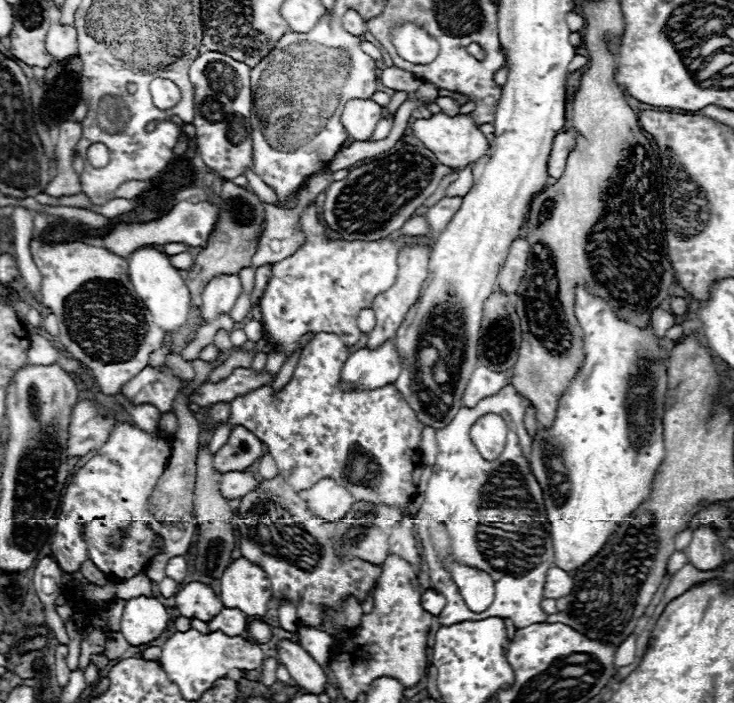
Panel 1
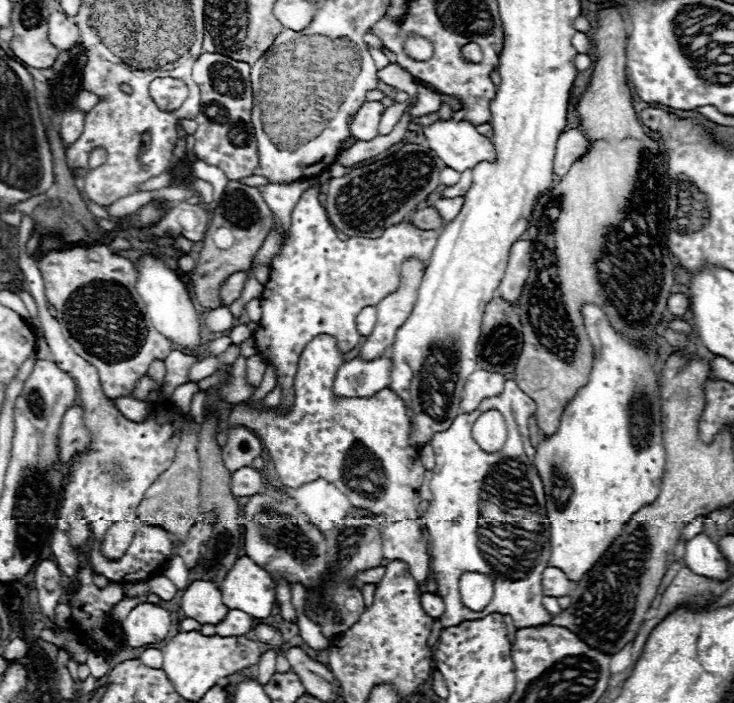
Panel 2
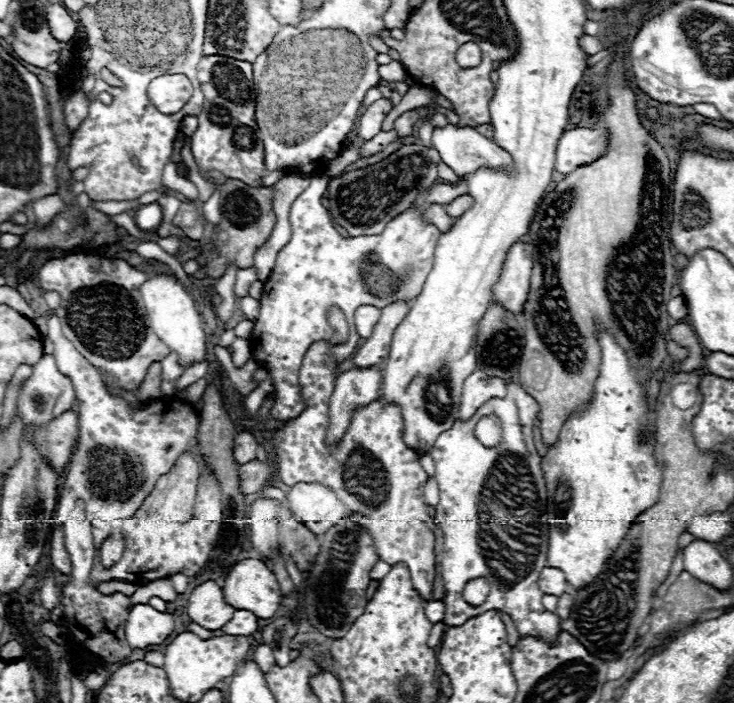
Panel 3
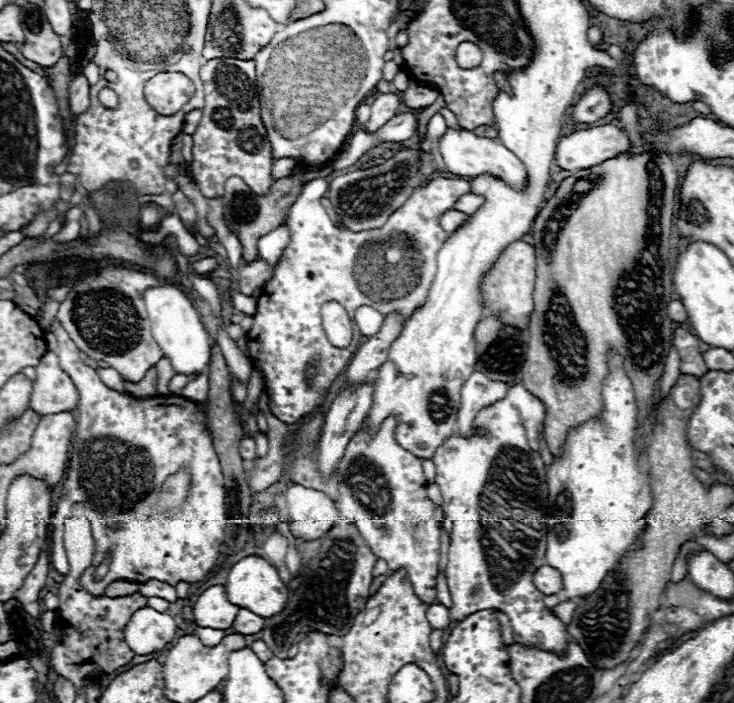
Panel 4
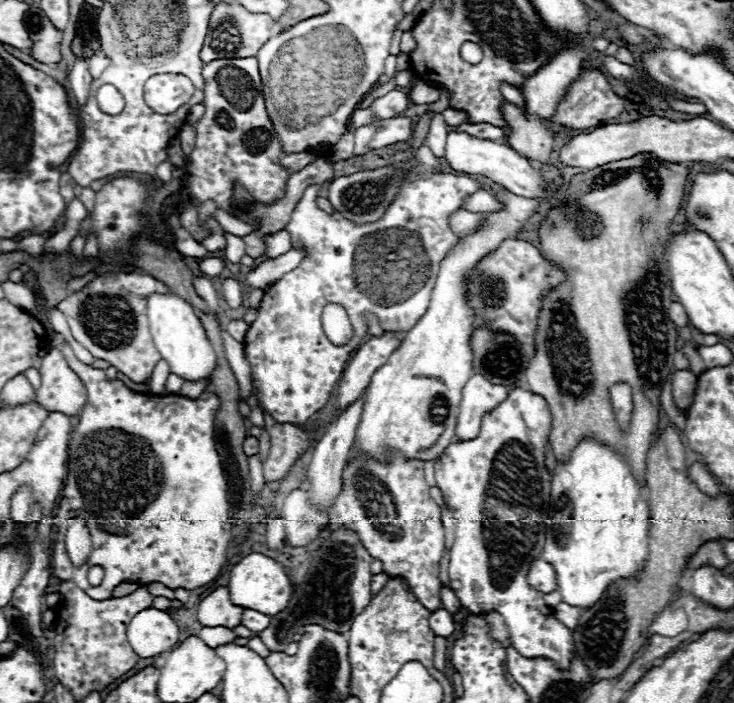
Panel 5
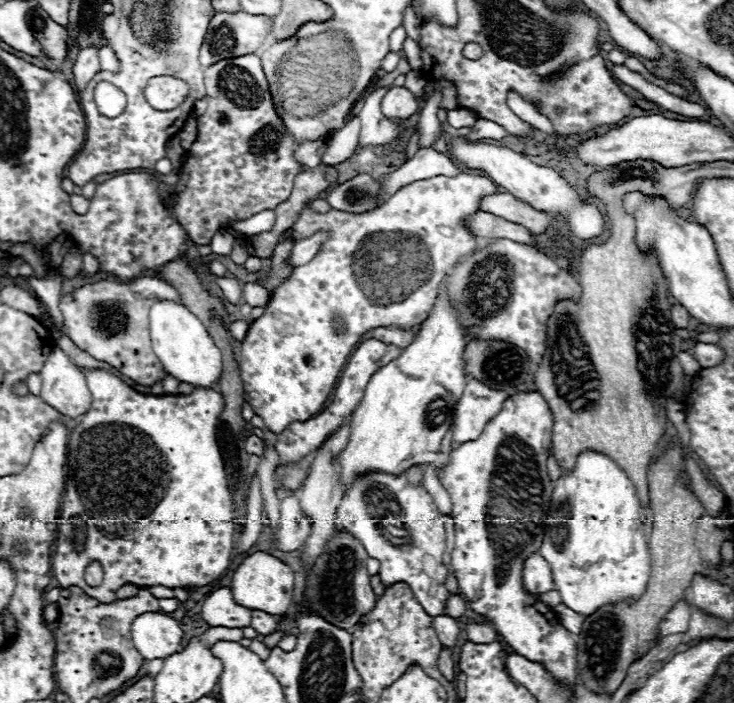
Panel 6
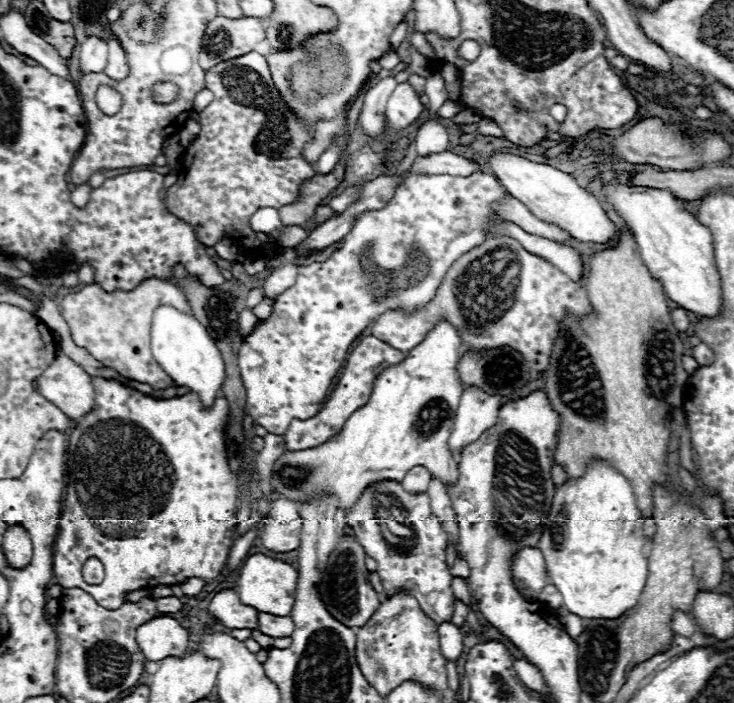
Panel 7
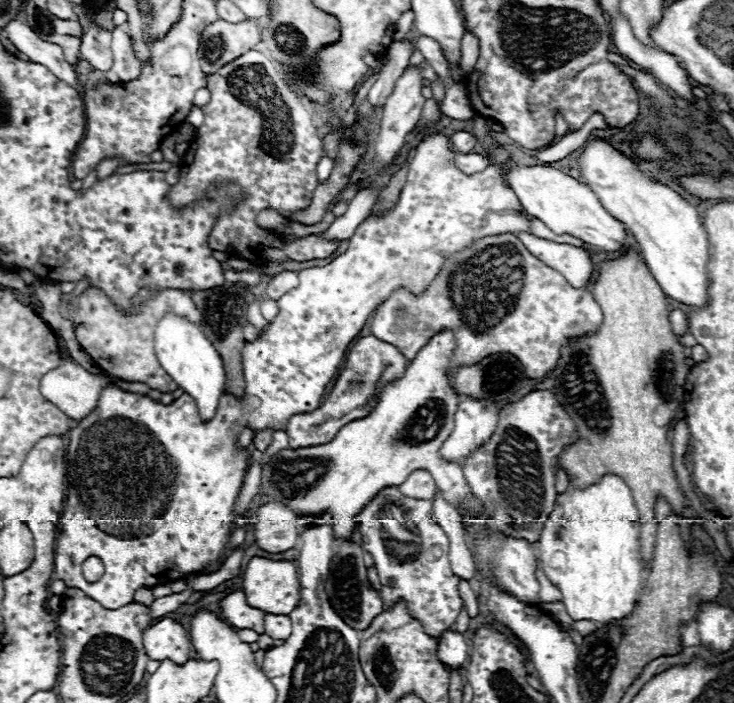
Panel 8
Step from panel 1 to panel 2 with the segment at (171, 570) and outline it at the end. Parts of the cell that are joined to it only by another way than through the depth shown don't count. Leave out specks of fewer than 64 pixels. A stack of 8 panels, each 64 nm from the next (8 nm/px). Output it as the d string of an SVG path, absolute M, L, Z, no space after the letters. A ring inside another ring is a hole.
M172 560L172 562L166 566L164 576L170 578L178 590L188 588L188 570L186 570L186 566L184 566L182 560Z

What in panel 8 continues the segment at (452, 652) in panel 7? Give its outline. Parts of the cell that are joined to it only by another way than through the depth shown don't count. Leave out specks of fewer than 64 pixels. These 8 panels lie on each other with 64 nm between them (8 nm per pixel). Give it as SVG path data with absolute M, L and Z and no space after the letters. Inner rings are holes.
M447 630L438 642L438 658L446 666L462 666L468 656L467 645L462 634ZM452 658L452 660L450 660Z

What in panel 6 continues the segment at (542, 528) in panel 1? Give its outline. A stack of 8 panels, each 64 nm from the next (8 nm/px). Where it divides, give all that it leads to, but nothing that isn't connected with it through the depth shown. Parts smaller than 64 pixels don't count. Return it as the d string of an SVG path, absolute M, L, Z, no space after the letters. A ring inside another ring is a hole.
M540 392L514 394L480 438L452 450L450 466L438 478L452 498L456 526L452 574L458 578L466 602L474 612L486 616L520 656L540 662L556 680L574 684L574 634L558 622L550 606L530 596L522 586L524 558L540 550L544 538L540 520L548 512L554 492L554 482L546 470L552 424L552 412Z

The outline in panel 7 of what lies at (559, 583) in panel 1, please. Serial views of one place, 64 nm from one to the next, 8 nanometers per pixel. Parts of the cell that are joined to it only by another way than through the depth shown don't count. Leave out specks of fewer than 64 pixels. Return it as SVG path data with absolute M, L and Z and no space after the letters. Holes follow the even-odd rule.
M524 546L512 558L512 582L524 598L536 598L546 584L546 564L538 548Z

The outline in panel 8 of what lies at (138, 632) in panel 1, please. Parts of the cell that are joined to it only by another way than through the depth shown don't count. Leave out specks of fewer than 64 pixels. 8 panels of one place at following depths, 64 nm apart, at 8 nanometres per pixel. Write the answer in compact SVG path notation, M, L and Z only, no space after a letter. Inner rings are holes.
M164 618L152 624L142 634L142 644L150 660L172 660L174 664L186 664L190 660L190 634L178 622Z

